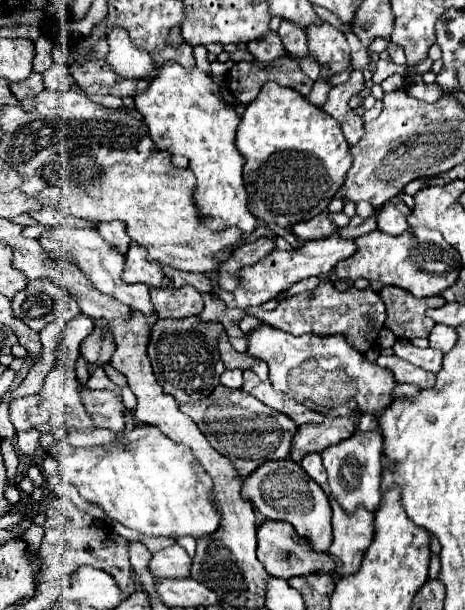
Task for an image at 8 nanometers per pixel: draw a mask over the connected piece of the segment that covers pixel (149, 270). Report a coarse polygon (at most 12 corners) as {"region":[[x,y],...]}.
{"region":[[129,246],[121,278],[161,288],[169,280],[145,248]]}

